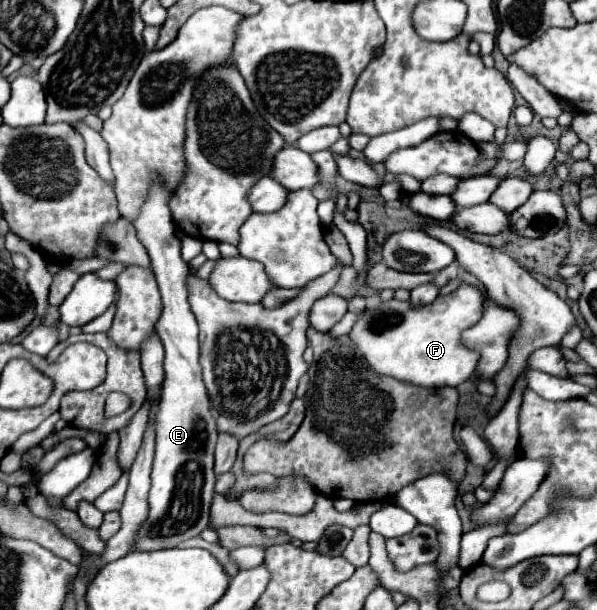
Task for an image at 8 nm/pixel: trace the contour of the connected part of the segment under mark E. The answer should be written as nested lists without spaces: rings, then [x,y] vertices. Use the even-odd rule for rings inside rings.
[[[155,185],[139,217],[133,221],[137,235],[151,257],[151,267],[153,267],[153,273],[155,273],[155,279],[157,279],[157,285],[163,297],[163,313],[161,313],[161,319],[155,331],[165,347],[165,383],[161,389],[161,403],[157,411],[157,449],[155,449],[153,471],[151,471],[153,483],[149,489],[149,513],[145,517],[145,523],[141,523],[141,527],[137,529],[133,551],[157,551],[157,549],[167,549],[167,547],[177,547],[179,543],[191,537],[197,537],[209,523],[209,509],[211,509],[211,501],[215,495],[213,451],[217,443],[217,429],[215,429],[215,419],[211,415],[211,401],[201,379],[197,321],[187,303],[185,279],[187,279],[189,267],[181,257],[181,241],[175,237],[175,225],[173,225],[167,203],[169,203],[167,191],[161,185]]]

